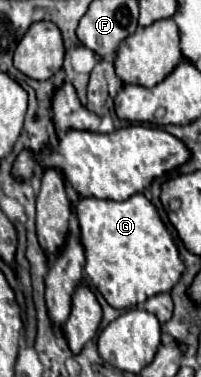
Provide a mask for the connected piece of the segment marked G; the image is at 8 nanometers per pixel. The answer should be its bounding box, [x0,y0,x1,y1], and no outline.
[75,193,185,307]

